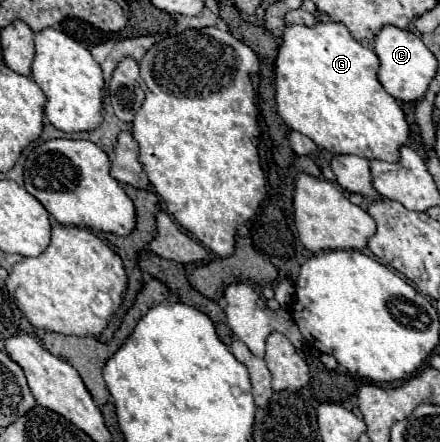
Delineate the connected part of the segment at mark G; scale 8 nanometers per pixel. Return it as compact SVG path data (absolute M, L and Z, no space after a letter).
M319 23L315 27L305 27L305 25L291 25L285 29L285 35L283 35L283 45L279 47L279 55L277 55L277 63L275 63L275 89L277 89L277 111L281 115L281 119L293 129L293 131L299 131L303 135L307 135L309 139L313 139L319 147L335 153L335 155L359 155L359 157L365 157L365 159L381 159L381 161L399 161L399 149L407 143L407 137L409 137L409 123L405 119L405 113L401 109L401 103L391 97L383 85L379 83L377 79L377 69L379 69L379 57L375 55L375 51L367 49L365 45L361 45L359 41L355 41L351 37L351 33L347 31L347 27L343 23Z

